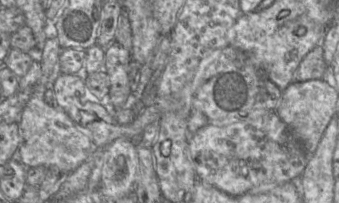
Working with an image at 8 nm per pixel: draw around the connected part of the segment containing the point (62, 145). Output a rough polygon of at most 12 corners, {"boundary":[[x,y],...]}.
{"boundary":[[57,39],[40,53],[42,75],[19,119],[16,158],[71,173],[94,144],[44,99],[61,73]]}

